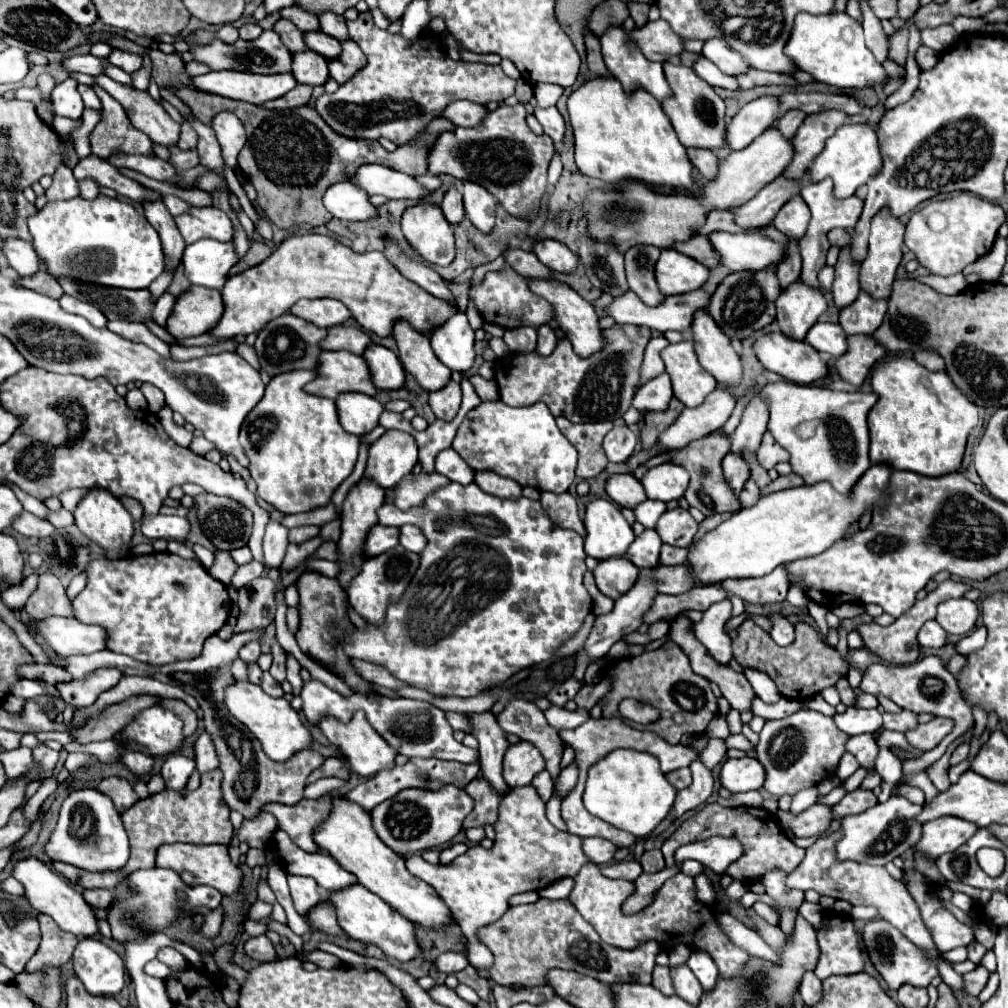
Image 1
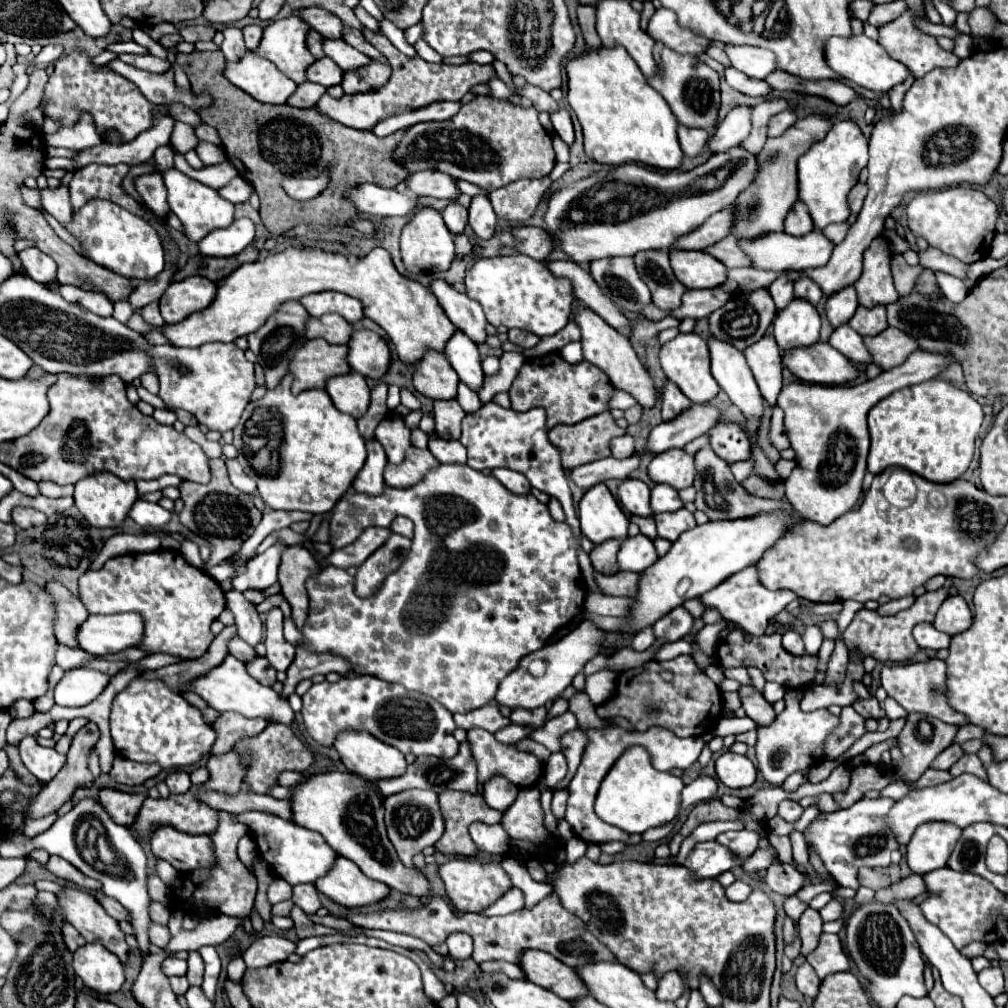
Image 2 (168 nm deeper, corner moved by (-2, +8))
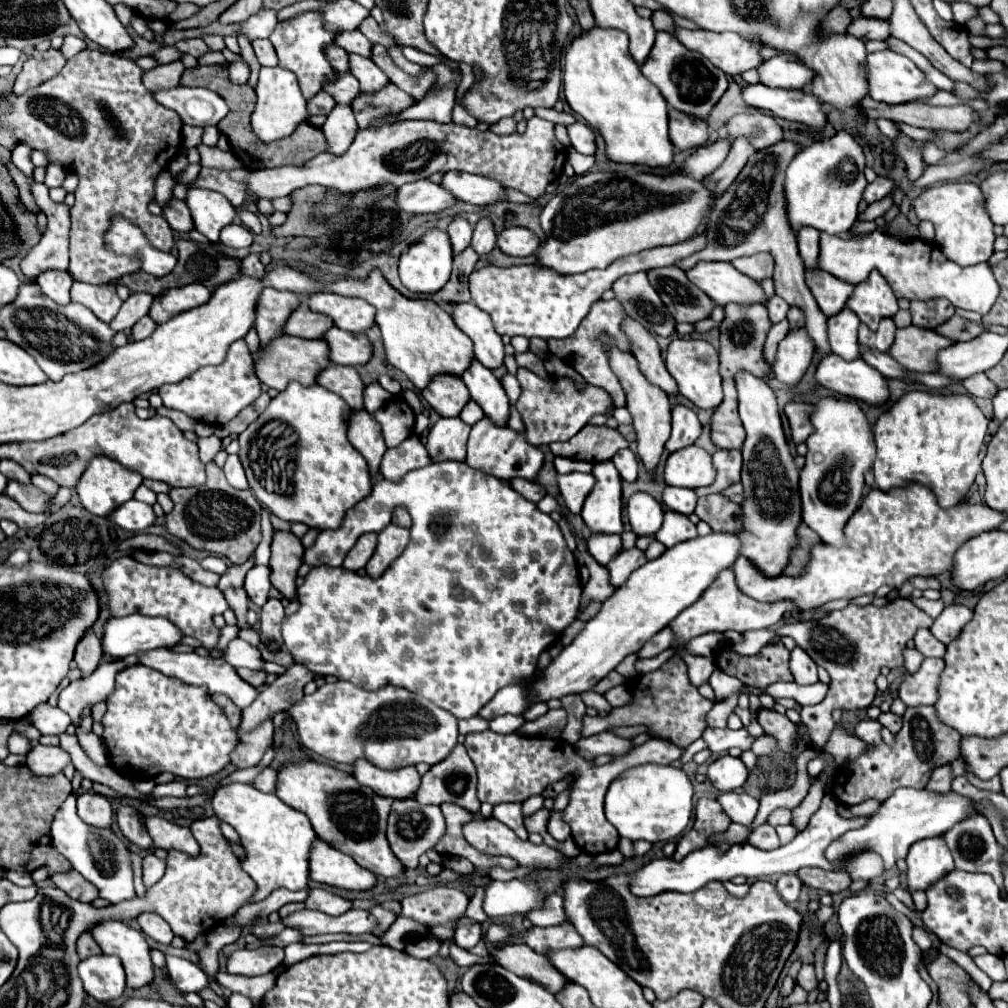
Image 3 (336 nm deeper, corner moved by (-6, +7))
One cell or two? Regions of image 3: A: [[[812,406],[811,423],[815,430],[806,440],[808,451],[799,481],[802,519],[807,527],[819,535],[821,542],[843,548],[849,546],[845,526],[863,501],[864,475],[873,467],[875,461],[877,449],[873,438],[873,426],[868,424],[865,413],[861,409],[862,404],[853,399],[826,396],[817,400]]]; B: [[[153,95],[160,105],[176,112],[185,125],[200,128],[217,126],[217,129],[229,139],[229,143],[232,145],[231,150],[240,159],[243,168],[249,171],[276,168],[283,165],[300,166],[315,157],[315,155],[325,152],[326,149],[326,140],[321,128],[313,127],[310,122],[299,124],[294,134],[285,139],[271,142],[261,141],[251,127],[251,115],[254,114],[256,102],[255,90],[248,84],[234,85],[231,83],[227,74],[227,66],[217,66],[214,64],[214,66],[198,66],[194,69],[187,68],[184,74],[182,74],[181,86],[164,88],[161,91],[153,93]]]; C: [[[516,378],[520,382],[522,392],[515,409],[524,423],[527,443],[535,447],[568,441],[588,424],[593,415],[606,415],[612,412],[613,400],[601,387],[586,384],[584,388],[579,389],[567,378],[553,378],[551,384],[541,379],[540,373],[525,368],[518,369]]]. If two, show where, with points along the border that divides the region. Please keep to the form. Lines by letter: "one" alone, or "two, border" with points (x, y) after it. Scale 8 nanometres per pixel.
A: one
B: two, border (181, 86), (205, 87), (212, 90), (225, 102), (228, 112), (217, 126)
C: one

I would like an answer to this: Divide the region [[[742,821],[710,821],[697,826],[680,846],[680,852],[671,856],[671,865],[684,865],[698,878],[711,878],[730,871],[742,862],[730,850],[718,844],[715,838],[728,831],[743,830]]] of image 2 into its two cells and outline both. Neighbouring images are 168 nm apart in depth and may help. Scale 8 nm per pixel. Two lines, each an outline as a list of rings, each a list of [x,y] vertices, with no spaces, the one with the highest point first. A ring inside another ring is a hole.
[[[710,821],[697,826],[695,830],[684,840],[680,846],[680,852],[676,856],[671,856],[671,865],[683,865],[690,851],[699,842],[715,841],[719,834],[728,831],[743,830],[742,821]]]
[[[716,841],[699,842],[683,863],[694,876],[711,879],[741,864],[730,850]]]

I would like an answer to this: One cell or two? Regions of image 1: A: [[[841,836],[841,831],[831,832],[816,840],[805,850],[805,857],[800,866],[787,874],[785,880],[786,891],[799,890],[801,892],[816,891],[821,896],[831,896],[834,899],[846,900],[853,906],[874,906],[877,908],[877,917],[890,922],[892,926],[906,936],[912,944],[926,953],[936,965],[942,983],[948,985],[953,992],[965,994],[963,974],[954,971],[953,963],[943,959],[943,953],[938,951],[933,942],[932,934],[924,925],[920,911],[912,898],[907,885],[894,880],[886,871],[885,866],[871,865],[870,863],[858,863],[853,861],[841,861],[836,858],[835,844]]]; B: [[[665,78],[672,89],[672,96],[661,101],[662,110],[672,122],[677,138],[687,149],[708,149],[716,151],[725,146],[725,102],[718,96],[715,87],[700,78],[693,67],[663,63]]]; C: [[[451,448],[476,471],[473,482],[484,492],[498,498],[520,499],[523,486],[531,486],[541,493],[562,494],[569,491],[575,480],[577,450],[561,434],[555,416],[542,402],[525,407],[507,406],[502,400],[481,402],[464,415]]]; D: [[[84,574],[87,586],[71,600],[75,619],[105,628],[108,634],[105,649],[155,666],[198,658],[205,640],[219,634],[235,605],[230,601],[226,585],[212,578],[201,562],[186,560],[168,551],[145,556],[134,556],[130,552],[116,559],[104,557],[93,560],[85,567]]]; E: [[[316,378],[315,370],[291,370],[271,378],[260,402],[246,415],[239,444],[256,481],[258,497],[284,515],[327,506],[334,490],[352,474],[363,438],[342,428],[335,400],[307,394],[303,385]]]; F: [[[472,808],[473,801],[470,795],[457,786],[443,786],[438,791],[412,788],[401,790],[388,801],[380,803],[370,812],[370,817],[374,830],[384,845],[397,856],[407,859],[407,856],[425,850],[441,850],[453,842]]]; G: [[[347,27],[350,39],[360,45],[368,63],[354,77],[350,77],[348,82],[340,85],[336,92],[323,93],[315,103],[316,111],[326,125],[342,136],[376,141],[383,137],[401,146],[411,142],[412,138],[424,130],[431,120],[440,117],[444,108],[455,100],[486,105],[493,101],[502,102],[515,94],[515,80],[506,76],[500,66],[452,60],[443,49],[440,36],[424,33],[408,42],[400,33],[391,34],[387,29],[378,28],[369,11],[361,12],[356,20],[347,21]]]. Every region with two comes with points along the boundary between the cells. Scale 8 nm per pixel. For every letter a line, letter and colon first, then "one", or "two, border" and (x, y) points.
A: one
B: one
C: two, border (476, 471), (494, 471), (497, 474), (514, 479), (522, 486)
D: one
E: one
F: one
G: one

